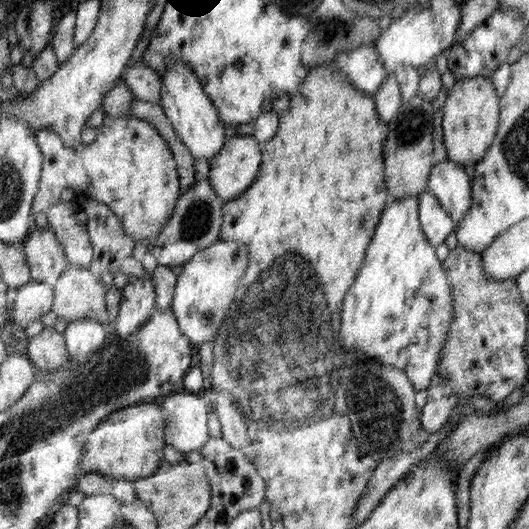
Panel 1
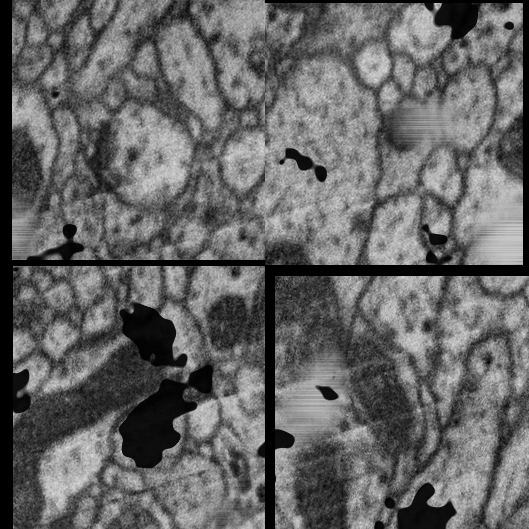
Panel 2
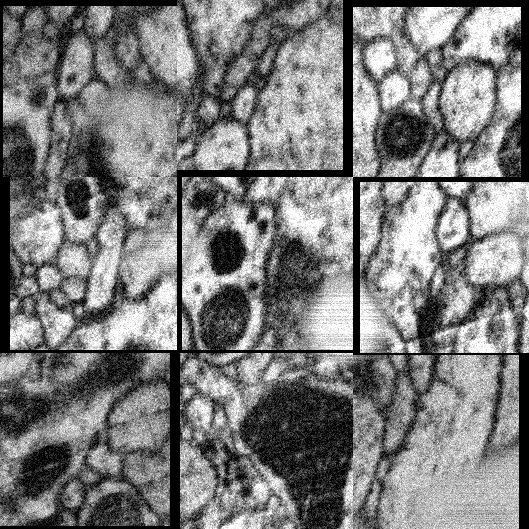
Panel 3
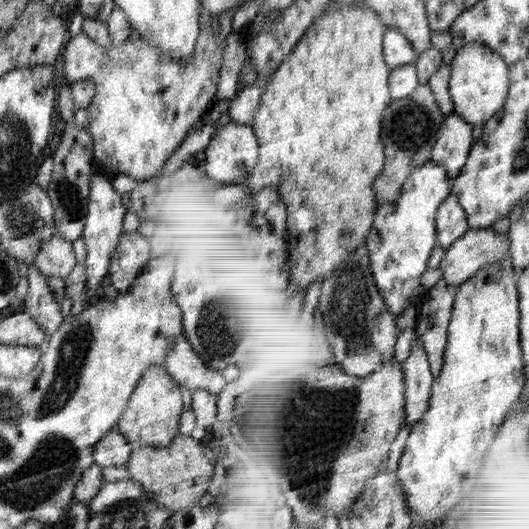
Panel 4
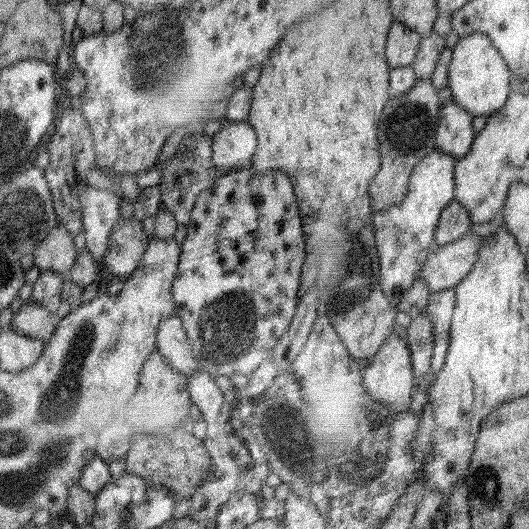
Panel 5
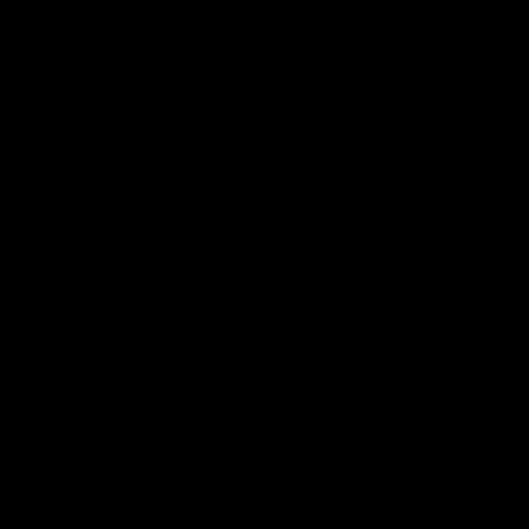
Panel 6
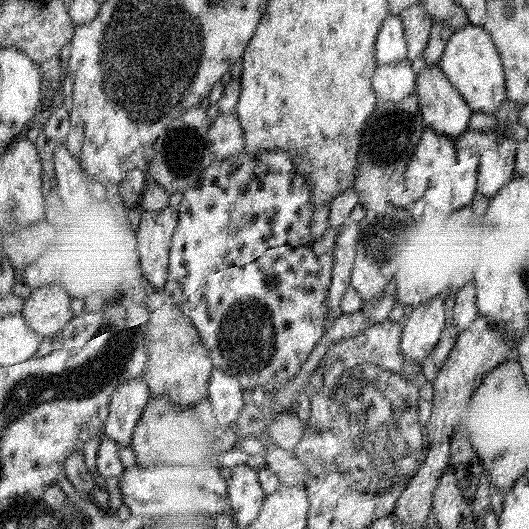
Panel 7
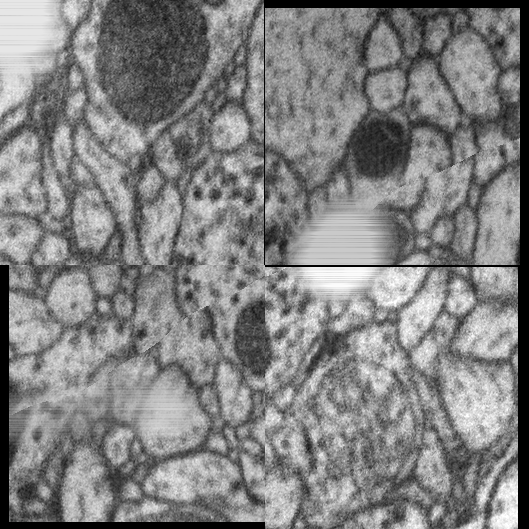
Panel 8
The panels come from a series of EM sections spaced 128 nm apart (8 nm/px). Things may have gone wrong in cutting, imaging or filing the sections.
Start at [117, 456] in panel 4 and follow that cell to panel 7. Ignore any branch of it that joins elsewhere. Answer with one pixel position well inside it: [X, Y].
[127, 407]

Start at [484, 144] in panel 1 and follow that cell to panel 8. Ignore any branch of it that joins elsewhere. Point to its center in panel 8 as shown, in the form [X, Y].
[468, 63]

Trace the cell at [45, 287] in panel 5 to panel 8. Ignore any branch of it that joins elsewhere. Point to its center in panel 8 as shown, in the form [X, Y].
[54, 249]

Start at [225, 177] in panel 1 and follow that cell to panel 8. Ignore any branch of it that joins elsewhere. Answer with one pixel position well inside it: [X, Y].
[232, 128]

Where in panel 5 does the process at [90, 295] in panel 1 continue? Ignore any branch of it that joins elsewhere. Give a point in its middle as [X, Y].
[58, 253]

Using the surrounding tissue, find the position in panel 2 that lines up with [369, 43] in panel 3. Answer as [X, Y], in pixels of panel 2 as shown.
[371, 39]

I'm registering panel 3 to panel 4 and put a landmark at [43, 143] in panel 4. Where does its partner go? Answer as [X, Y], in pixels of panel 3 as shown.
[46, 148]

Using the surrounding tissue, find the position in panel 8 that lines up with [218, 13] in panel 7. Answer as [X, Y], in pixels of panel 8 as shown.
[217, 14]

